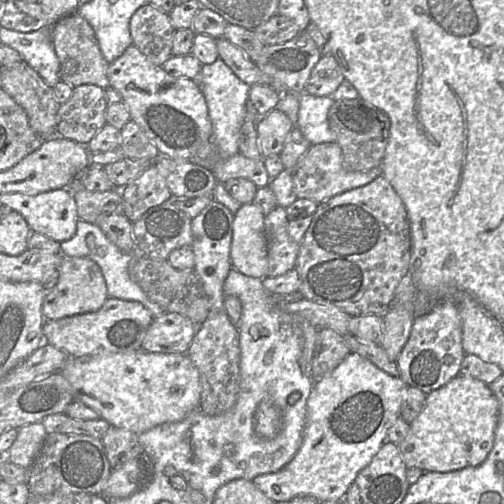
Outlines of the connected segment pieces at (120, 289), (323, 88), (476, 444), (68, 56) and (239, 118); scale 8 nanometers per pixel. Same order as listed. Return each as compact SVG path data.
M78 220L76 224L75 235L60 243L60 252L64 257L87 257L93 260L101 268L108 297L122 300L137 301L144 305L155 317L165 313L165 311L156 303L149 300L143 290L130 278L128 266L132 259L141 255L136 253L124 253L120 251L104 234L98 225Z
M322 55L310 73L304 92L314 96L331 96L343 79L344 76L334 56Z
M459 374L458 376L451 379L444 386L426 395L426 402L423 409L421 410L419 415L410 423L410 430L407 436L397 446L407 468L415 467L421 469L423 472L451 472L468 466L478 466L484 462L484 460L487 458L488 454L492 450L497 420L498 400L495 398L489 386L476 378Z
M77 12L61 18L52 28L52 43L59 61L60 79L70 86L93 84L103 89L109 87L108 62L103 57L95 32L89 22Z
M220 57L212 64L202 65L196 81L207 103L219 156L226 159L239 153L239 134L247 114L250 86L238 78Z

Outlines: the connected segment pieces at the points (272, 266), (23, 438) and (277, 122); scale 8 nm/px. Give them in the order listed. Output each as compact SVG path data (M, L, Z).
M278 205L265 215L267 277L278 277L295 268L300 245L289 236L288 221L286 209Z
M41 421L19 428L17 438L5 455L6 458L17 466L30 468L47 435Z
M272 109L256 123L257 142L262 158L281 153L286 140L295 127L281 110Z

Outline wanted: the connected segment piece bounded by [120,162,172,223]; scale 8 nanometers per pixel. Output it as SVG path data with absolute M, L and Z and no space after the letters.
M153 162L140 176L120 190L123 214L134 223L152 207L171 199L166 179Z

